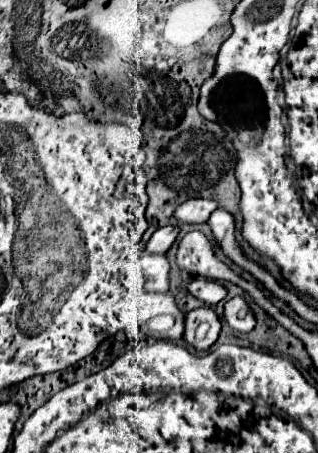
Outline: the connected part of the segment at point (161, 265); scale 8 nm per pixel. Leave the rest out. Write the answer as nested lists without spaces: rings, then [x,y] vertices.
[[[143,255],[145,291],[165,293],[169,291],[169,259],[165,255]]]

